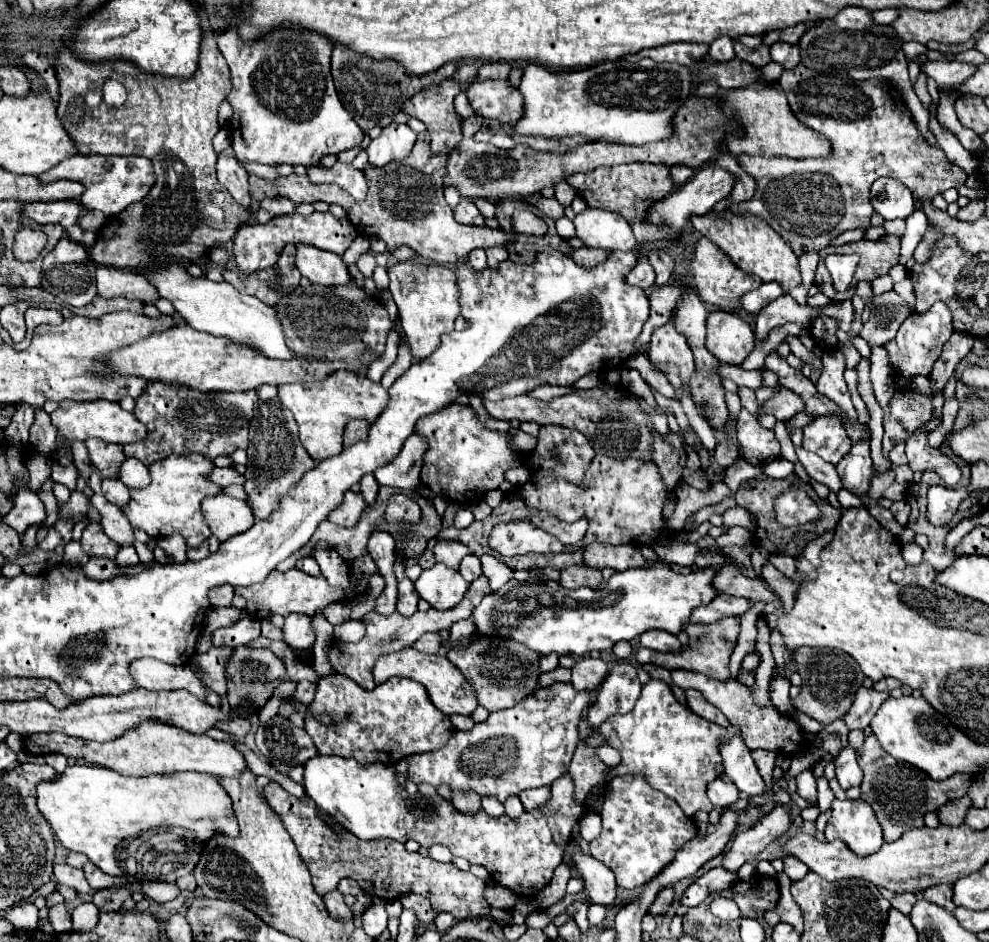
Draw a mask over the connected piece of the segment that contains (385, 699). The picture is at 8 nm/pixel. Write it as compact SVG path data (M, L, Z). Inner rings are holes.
M332 673L328 677L322 677L318 681L318 689L316 689L316 697L310 703L310 715L306 715L306 727L308 735L314 739L314 745L318 749L318 753L322 755L338 755L338 757L354 757L360 763L388 763L394 765L398 763L402 757L414 755L414 753L426 753L426 751L434 751L440 749L448 743L448 739L454 735L454 725L450 723L448 715L442 715L434 703L430 703L430 697L426 695L426 689L412 681L412 679L404 679L404 677L392 677L390 681L376 685L372 691L366 691L362 687L358 687L358 683L354 683L352 679L346 679L340 673ZM326 713L334 719L332 727L326 727L322 723L318 723L314 719L314 715Z

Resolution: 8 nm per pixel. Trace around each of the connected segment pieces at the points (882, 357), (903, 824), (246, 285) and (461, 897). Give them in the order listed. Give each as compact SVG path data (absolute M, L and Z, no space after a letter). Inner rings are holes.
M883 346L872 347L872 357L870 357L870 379L874 387L874 395L878 403L884 407L884 415L888 411L888 403L894 395L894 379L892 379L892 367L890 361L886 359L886 349Z
M876 735L866 737L862 749L858 751L858 763L864 771L864 781L860 785L860 791L862 791L860 799L874 809L874 815L884 829L886 843L900 839L902 833L908 829L922 827L924 815L928 811L938 811L942 805L964 797L968 787L972 785L970 775L954 775L942 783L934 783L924 771L918 771L918 767L896 761L892 755L886 755Z
M288 243L282 249L276 267L256 271L248 279L244 279L244 275L238 275L238 269L234 269L234 271L226 269L224 279L228 283L232 283L238 291L254 295L254 297L262 299L266 305L274 305L282 295L290 293L300 283L300 271L294 265L294 253L296 253L296 245Z
M274 781L266 785L264 793L270 809L280 817L302 861L306 863L318 895L334 891L340 879L352 877L364 893L384 901L398 899L406 893L416 893L424 895L436 913L448 911L458 921L488 915L490 907L484 899L486 883L474 877L470 871L460 871L452 863L438 863L430 857L422 857L420 853L408 853L406 847L398 841L378 839L374 843L366 843L362 839L354 839L354 835L350 835L350 831L346 829L338 833L322 817L318 817L318 807L314 805L314 801L310 801L308 797L298 799Z

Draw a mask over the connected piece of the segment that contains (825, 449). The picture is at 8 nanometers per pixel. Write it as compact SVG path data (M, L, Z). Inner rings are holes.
M822 416L804 427L802 447L836 465L852 447L838 416Z

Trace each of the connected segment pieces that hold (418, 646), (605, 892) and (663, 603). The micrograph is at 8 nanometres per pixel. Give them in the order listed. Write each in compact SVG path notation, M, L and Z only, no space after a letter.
M426 633L426 635L422 635L412 647L414 647L416 651L422 651L422 653L438 653L440 645L442 645L440 635L430 635L430 633Z
M574 853L572 859L578 875L584 879L584 889L590 897L590 903L612 905L616 899L616 879L612 871L592 855Z
M654 563L650 567L632 567L622 573L614 573L608 583L600 589L582 587L576 591L560 587L556 581L516 581L512 579L506 583L498 593L488 595L482 599L482 603L474 609L474 621L478 625L478 635L514 635L514 641L526 643L530 649L548 655L550 651L556 651L558 655L572 653L572 655L584 655L588 651L604 651L612 649L618 641L632 641L634 637L650 631L650 629L662 629L672 635L678 635L684 625L690 621L690 615L696 607L710 603L720 591L712 585L716 567L696 569L688 575L682 575L674 571L670 565Z

